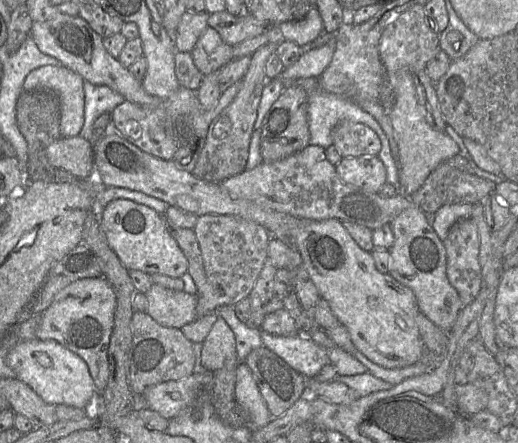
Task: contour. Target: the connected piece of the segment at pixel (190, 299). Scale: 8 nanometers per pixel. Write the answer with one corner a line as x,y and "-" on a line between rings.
155,283
144,295
147,313
161,326
181,329
196,320
197,295

